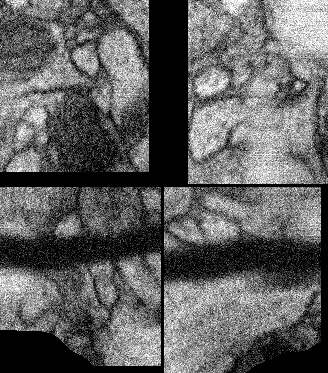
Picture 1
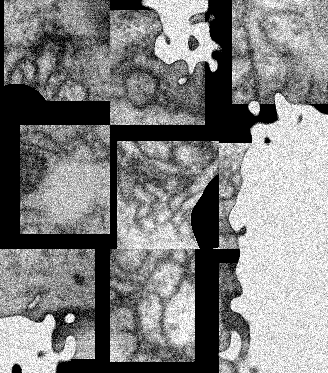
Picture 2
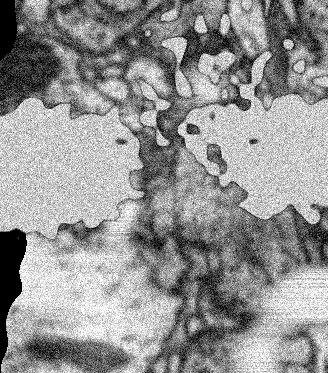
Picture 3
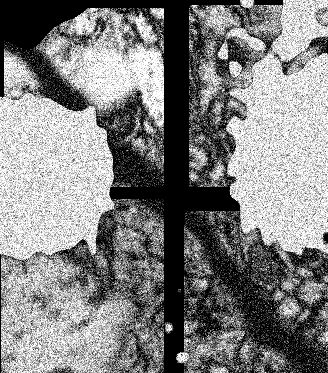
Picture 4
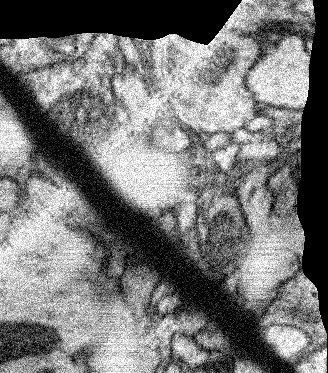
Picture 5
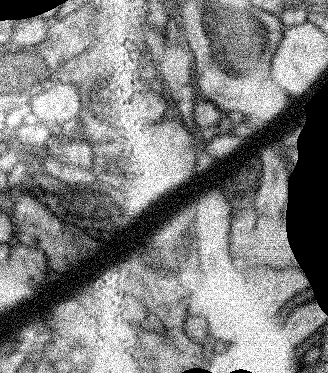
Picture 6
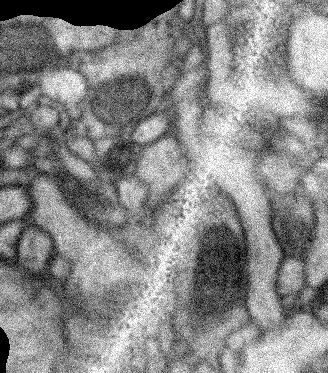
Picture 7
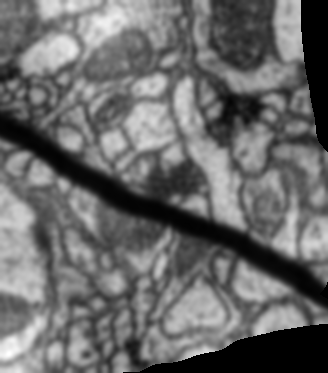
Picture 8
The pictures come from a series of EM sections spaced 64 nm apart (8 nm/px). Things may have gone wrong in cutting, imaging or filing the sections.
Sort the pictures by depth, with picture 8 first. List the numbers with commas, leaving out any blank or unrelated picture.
8, 7, 6, 5, 4, 3, 2, 1

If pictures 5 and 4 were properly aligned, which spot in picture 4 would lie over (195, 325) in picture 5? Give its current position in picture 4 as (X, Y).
(220, 348)

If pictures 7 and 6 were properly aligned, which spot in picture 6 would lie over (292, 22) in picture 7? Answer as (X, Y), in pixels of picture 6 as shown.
(282, 29)

